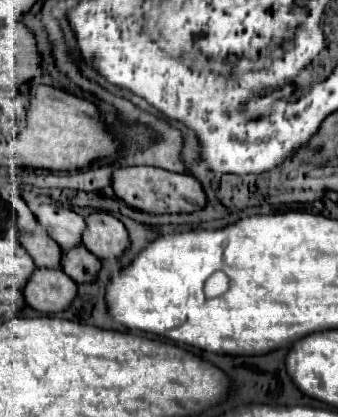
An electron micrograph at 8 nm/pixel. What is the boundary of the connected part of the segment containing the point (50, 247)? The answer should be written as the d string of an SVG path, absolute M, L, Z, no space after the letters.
M32 230L28 234L20 234L20 244L32 256L36 266L46 268L60 268L60 254L62 248L42 230Z

